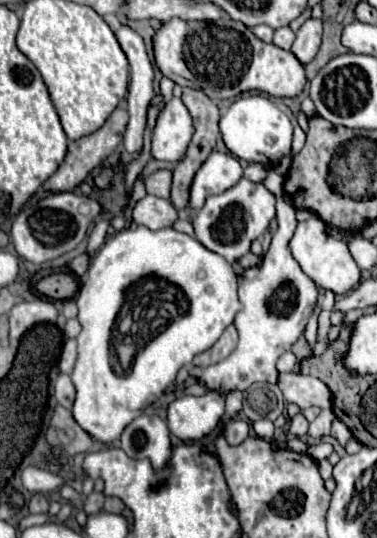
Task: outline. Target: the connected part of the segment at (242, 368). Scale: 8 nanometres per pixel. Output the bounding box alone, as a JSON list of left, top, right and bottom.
[190,169,318,393]

